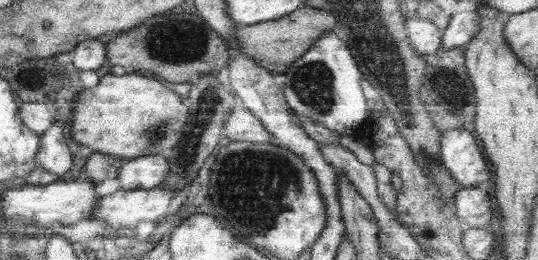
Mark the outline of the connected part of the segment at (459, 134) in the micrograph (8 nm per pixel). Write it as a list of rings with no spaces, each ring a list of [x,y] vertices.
[[[467,130],[441,132],[439,159],[460,189],[482,187],[490,178],[481,145]]]

